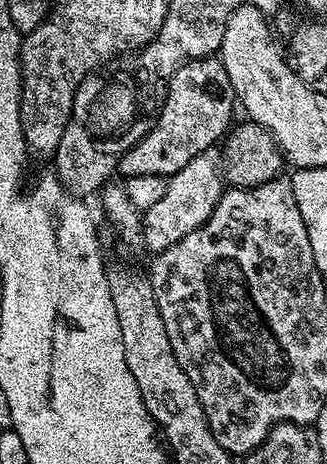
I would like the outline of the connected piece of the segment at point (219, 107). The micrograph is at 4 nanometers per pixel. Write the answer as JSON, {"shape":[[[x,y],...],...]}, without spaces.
{"shape":[[[209,57],[204,59],[190,60],[183,67],[173,73],[167,80],[166,90],[162,95],[162,106],[159,108],[160,116],[137,138],[126,154],[120,156],[118,160],[118,171],[127,178],[143,177],[147,174],[163,175],[170,177],[182,169],[182,165],[187,165],[189,161],[194,161],[206,150],[215,148],[227,136],[233,126],[232,107],[234,108],[234,96],[230,83],[230,78],[226,75],[226,69],[220,63],[219,58]]]}

